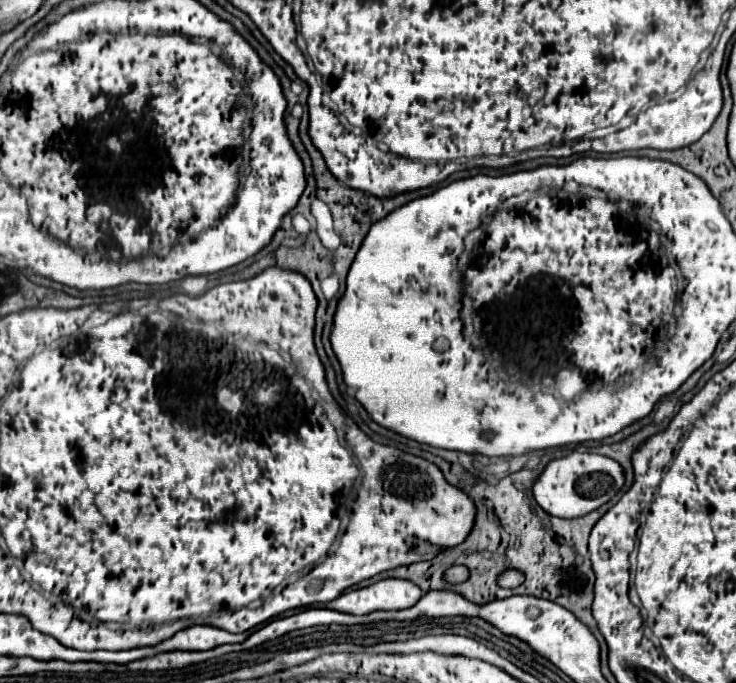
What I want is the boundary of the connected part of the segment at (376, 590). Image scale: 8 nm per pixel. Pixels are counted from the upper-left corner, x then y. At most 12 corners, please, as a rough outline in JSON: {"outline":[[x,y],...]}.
{"outline":[[383,579],[316,606],[339,613],[409,609],[423,591]]}

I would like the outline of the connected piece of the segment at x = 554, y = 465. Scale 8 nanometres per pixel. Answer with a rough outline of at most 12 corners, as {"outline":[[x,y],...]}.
{"outline":[[573,451],[533,481],[553,517],[583,517],[623,485],[617,461]]}

